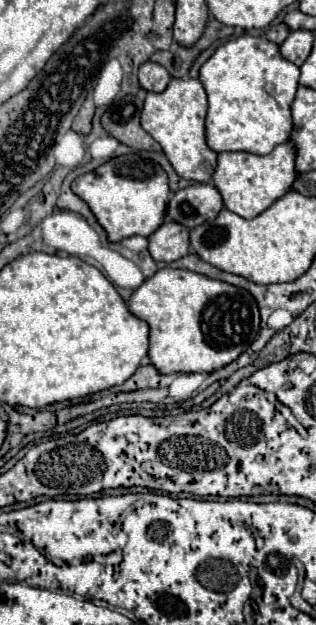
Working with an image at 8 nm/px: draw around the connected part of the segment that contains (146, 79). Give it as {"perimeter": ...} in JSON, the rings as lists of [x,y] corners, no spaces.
{"perimeter":[[[144,62],[140,66],[140,72],[138,72],[138,78],[140,78],[140,86],[146,90],[146,92],[164,92],[166,86],[170,84],[170,74],[164,66],[156,64],[156,62]]]}

